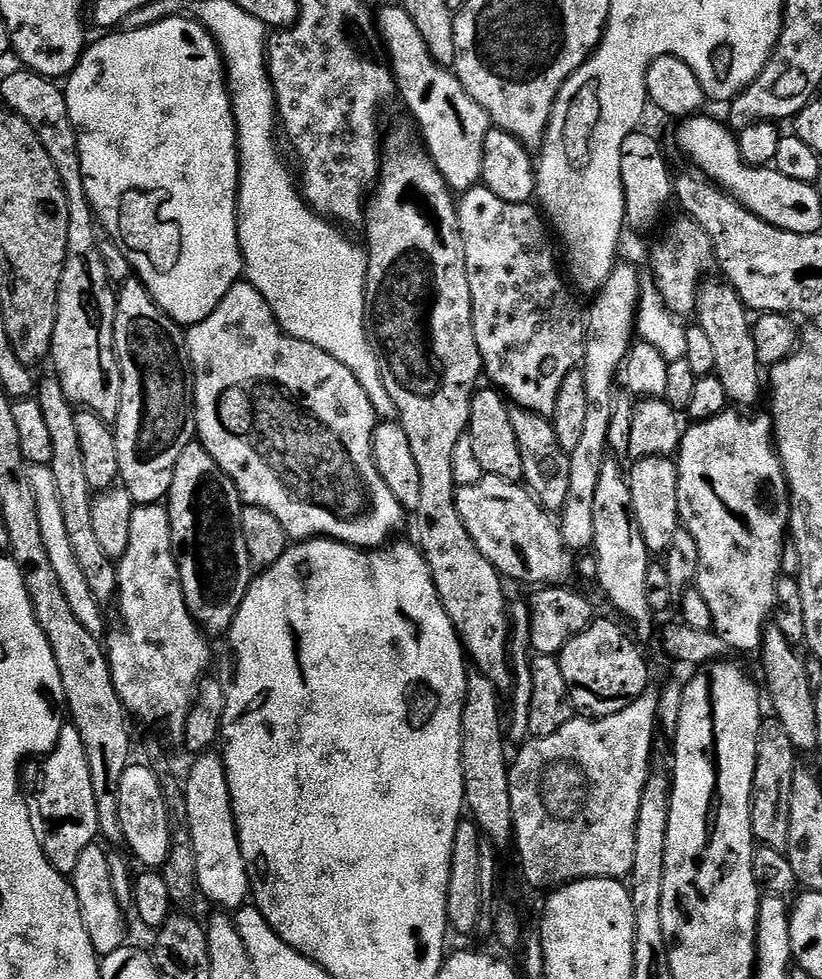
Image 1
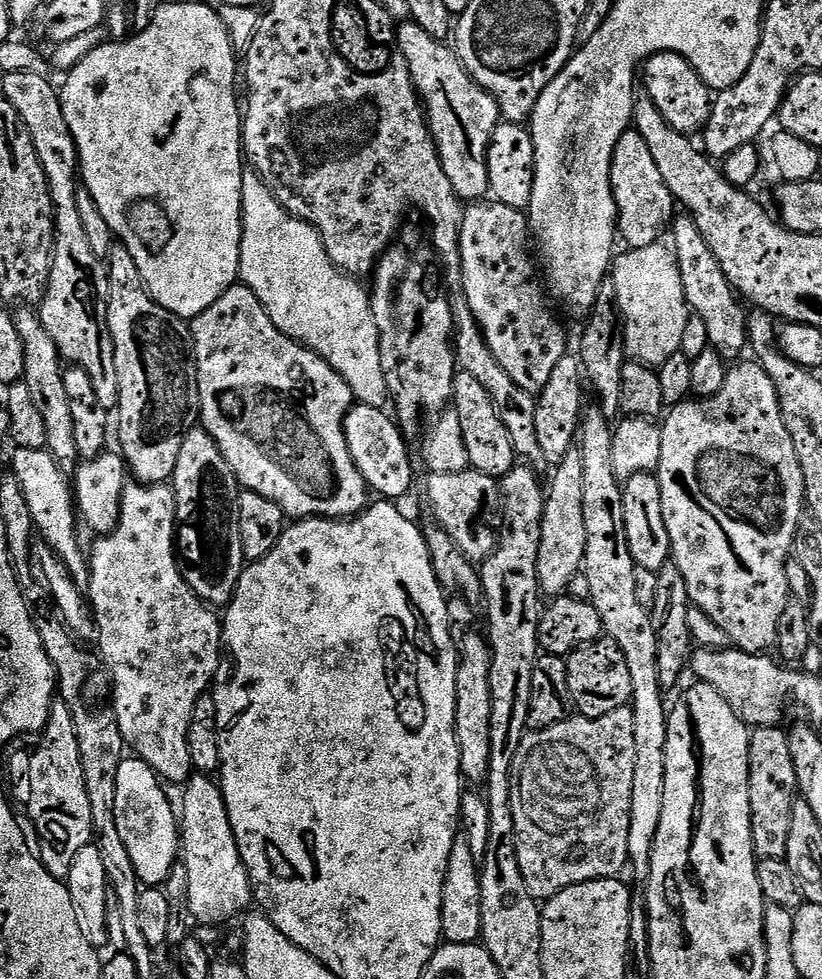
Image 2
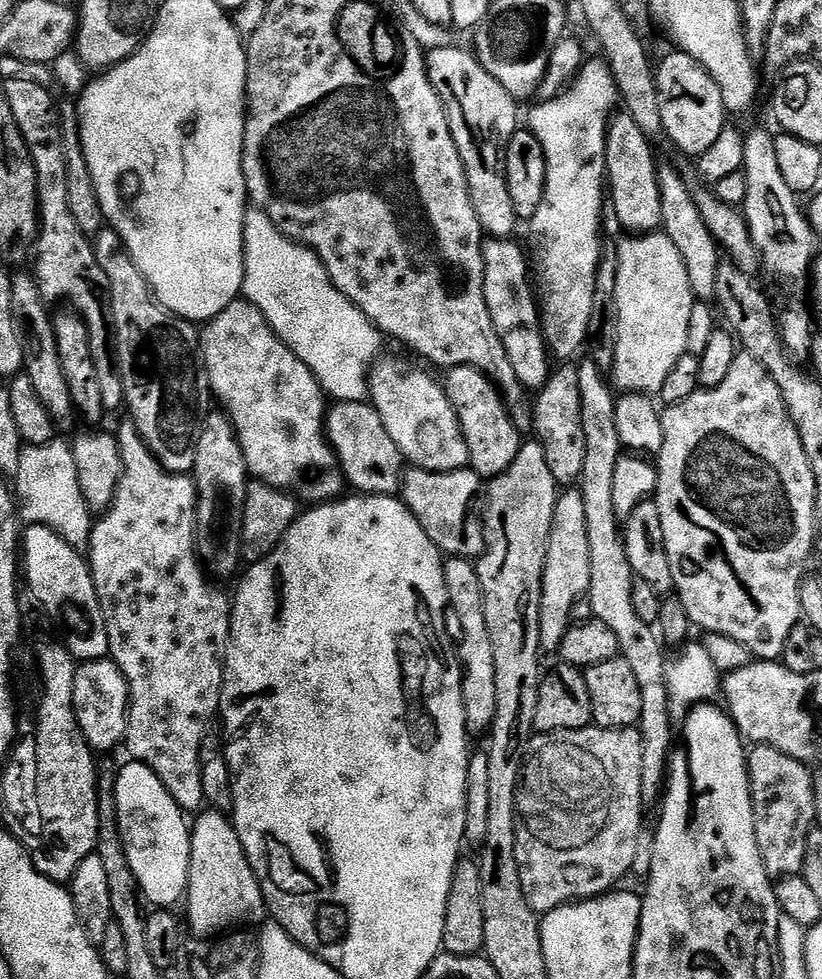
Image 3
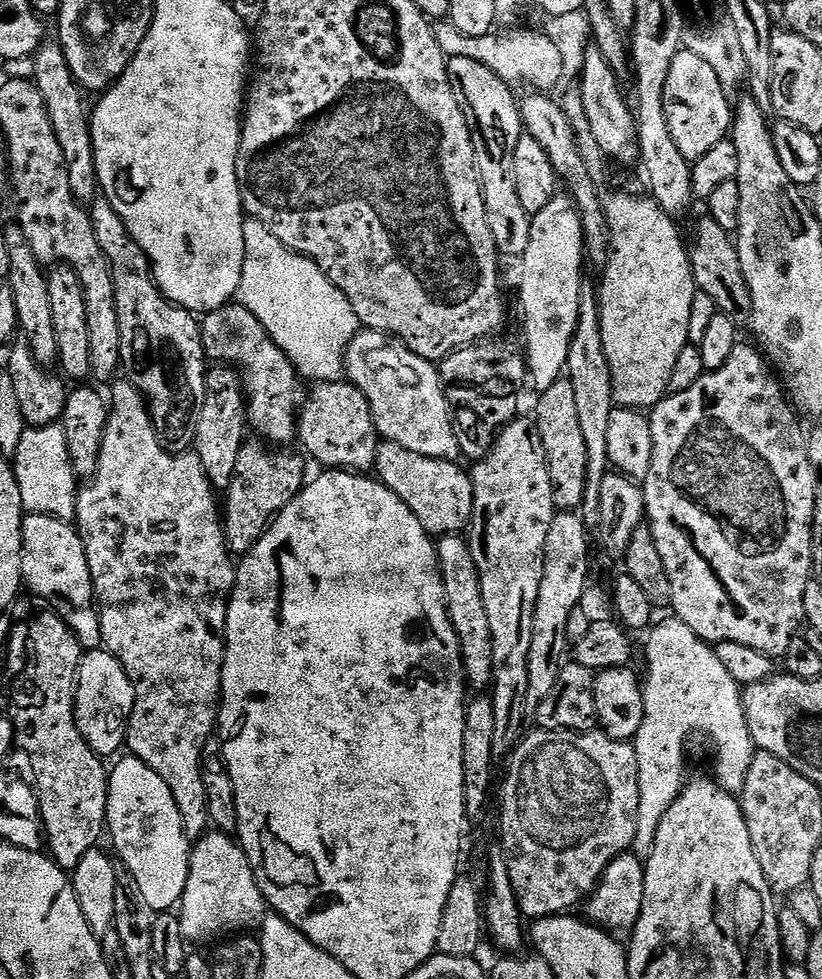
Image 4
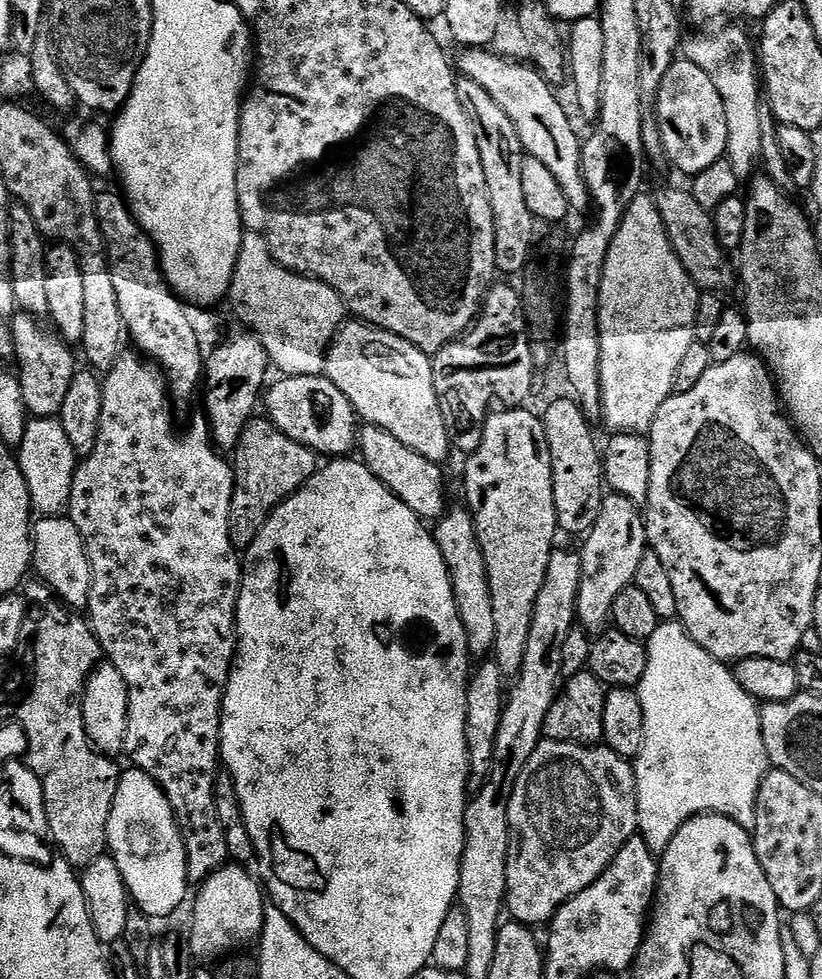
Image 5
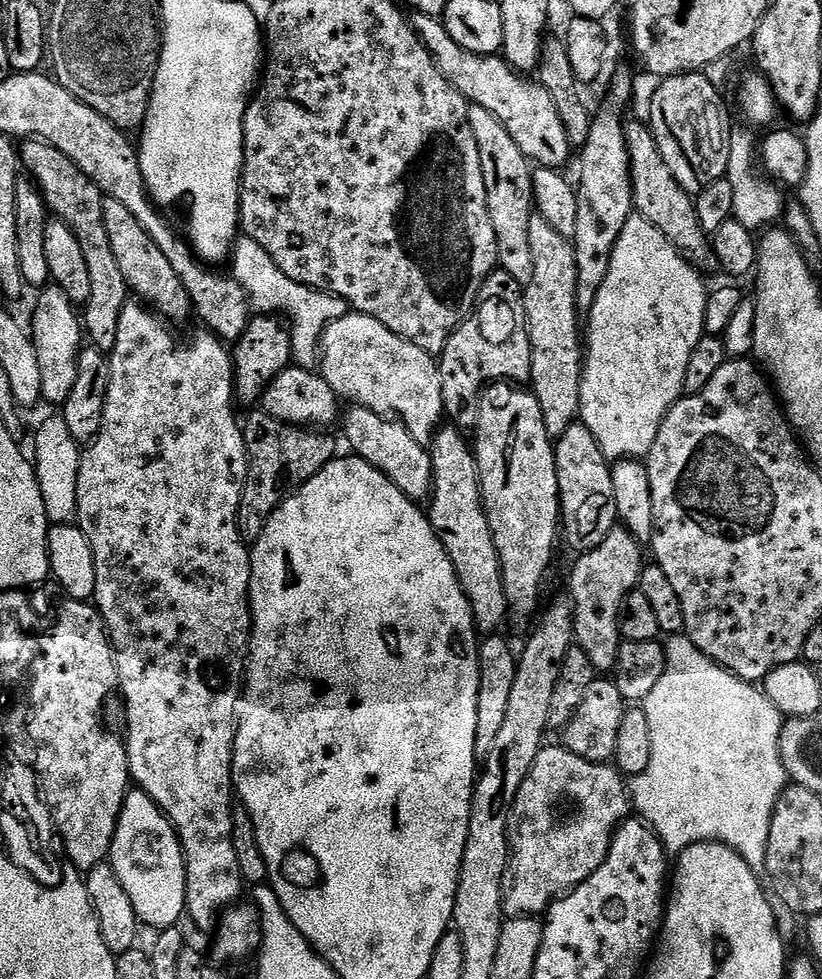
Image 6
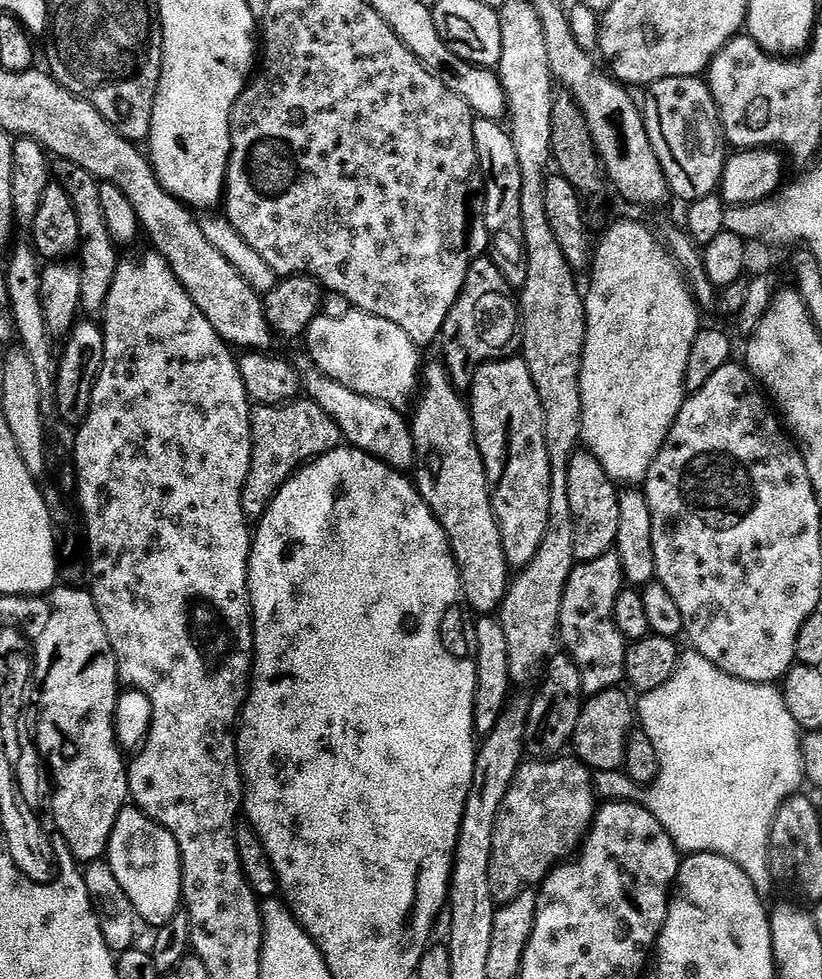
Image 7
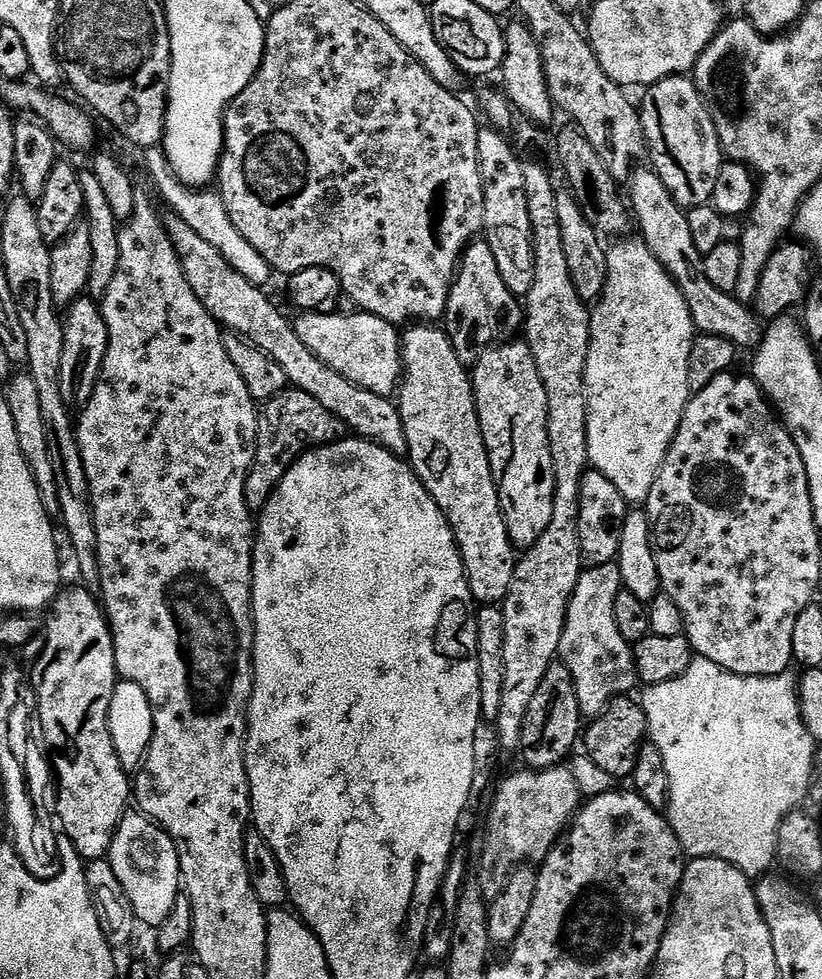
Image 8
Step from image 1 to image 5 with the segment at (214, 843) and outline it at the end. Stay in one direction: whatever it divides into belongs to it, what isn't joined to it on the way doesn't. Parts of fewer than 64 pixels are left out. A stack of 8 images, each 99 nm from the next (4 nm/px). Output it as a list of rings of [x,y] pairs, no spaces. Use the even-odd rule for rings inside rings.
[[[229,862],[224,865],[223,868],[219,868],[217,872],[214,874],[210,874],[207,878],[202,881],[199,885],[200,893],[195,896],[194,899],[191,901],[192,904],[192,937],[187,937],[186,940],[186,948],[189,953],[192,952],[194,955],[200,959],[200,962],[208,962],[204,960],[214,960],[213,962],[219,961],[221,958],[227,957],[229,954],[235,953],[237,950],[235,948],[244,948],[247,944],[255,945],[257,941],[259,941],[260,935],[262,934],[262,926],[264,925],[264,909],[266,907],[266,892],[265,889],[262,887],[261,881],[257,879],[255,875],[252,876],[248,873],[249,869],[247,867],[241,866],[235,862]]]

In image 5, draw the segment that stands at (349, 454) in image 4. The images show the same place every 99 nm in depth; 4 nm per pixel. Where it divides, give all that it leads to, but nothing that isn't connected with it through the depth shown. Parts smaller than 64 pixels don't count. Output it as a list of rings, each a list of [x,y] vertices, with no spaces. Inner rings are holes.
[[[285,376],[279,377],[276,385],[263,393],[263,407],[268,407],[267,419],[272,421],[282,434],[294,438],[302,446],[324,458],[344,458],[358,444],[358,417],[350,398],[334,386],[327,376]]]

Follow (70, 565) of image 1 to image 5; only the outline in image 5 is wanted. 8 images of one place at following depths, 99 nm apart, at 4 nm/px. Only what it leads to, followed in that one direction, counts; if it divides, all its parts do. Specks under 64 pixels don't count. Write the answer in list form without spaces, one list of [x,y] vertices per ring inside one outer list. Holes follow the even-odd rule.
[[[32,418],[18,449],[20,469],[26,478],[33,513],[41,517],[59,517],[70,502],[70,490],[78,467],[78,457],[59,419]]]

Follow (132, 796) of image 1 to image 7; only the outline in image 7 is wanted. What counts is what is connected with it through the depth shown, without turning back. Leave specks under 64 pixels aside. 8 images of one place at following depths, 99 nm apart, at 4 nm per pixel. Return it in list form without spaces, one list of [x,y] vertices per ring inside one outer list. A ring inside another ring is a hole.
[[[126,806],[118,814],[118,822],[108,843],[106,859],[118,886],[126,890],[126,898],[134,906],[137,917],[153,926],[169,924],[182,908],[182,874],[178,842],[171,834],[155,824],[145,812],[135,806]]]

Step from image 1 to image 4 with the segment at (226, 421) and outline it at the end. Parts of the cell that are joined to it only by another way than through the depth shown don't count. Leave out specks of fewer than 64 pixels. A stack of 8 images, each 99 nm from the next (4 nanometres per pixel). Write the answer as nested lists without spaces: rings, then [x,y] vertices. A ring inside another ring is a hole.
[[[229,302],[207,313],[199,321],[199,326],[205,357],[235,368],[243,379],[251,431],[269,445],[291,445],[288,443],[298,436],[298,413],[302,407],[302,377],[292,365],[291,358],[272,341],[262,322],[258,322],[258,318],[239,302]]]

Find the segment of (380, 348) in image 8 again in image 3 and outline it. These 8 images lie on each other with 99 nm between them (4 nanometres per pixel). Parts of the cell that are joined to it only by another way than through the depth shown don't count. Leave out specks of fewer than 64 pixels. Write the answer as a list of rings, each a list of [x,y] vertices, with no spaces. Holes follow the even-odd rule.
[[[384,359],[371,365],[366,377],[368,394],[372,407],[382,418],[382,426],[386,426],[386,434],[394,438],[394,446],[398,446],[405,461],[431,472],[456,472],[468,467],[466,438],[443,387],[426,373],[407,368],[400,360]]]

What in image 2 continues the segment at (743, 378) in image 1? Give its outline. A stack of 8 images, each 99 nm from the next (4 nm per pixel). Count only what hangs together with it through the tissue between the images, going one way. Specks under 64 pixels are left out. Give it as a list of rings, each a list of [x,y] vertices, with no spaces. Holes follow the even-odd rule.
[[[687,214],[677,215],[670,228],[670,236],[674,238],[672,248],[679,263],[679,273],[683,276],[683,292],[686,294],[689,309],[706,322],[709,345],[726,358],[745,351],[748,343],[747,311],[745,307],[742,308],[743,303],[726,278],[722,266],[714,258],[714,252],[706,245],[697,224]]]

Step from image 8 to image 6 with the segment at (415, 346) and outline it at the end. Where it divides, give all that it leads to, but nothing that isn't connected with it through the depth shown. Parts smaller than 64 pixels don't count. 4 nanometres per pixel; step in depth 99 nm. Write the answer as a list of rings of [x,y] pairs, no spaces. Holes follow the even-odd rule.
[[[455,426],[441,427],[439,431],[432,437],[432,442],[430,445],[430,451],[432,453],[432,490],[430,493],[430,501],[432,500],[432,505],[427,505],[426,515],[428,521],[432,523],[432,528],[436,532],[436,536],[442,542],[442,546],[446,550],[446,554],[450,558],[450,562],[454,566],[456,571],[456,577],[458,582],[462,586],[462,590],[466,594],[466,598],[470,602],[470,610],[472,611],[472,619],[476,622],[476,627],[481,633],[492,634],[497,631],[499,624],[503,622],[504,616],[506,617],[506,611],[508,603],[506,602],[504,594],[504,583],[502,582],[502,570],[500,569],[500,559],[498,558],[496,547],[494,546],[492,531],[490,530],[490,524],[486,518],[486,510],[484,509],[484,504],[480,500],[480,479],[478,478],[478,470],[476,469],[476,458],[474,455],[474,448],[471,443],[468,444],[464,441],[465,433],[461,429]]]

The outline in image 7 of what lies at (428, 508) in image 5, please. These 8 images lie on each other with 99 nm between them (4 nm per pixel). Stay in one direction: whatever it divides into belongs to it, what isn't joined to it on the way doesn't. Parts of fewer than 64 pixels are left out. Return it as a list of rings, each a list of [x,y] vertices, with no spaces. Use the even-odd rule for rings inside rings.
[[[316,370],[306,376],[306,396],[336,419],[341,437],[351,447],[361,448],[397,470],[408,470],[415,465],[416,447],[412,430],[406,416],[404,420],[403,414],[399,412],[399,407],[363,396],[354,390],[346,390],[346,386],[334,382],[328,376],[320,375]]]

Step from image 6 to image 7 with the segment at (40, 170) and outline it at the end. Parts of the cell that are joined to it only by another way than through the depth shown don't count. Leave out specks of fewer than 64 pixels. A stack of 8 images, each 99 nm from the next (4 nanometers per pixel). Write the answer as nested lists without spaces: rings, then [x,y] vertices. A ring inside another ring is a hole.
[[[62,159],[55,161],[54,180],[62,186],[62,190],[66,190],[66,194],[70,194],[70,202],[74,202],[74,214],[78,214],[78,230],[80,231],[78,267],[82,282],[81,309],[85,313],[103,313],[106,294],[110,294],[110,286],[114,286],[114,274],[117,266],[120,265],[121,257],[116,256],[118,246],[112,240],[110,230],[106,226],[106,217],[102,214],[101,181],[95,180],[89,172],[82,170],[82,166]]]

